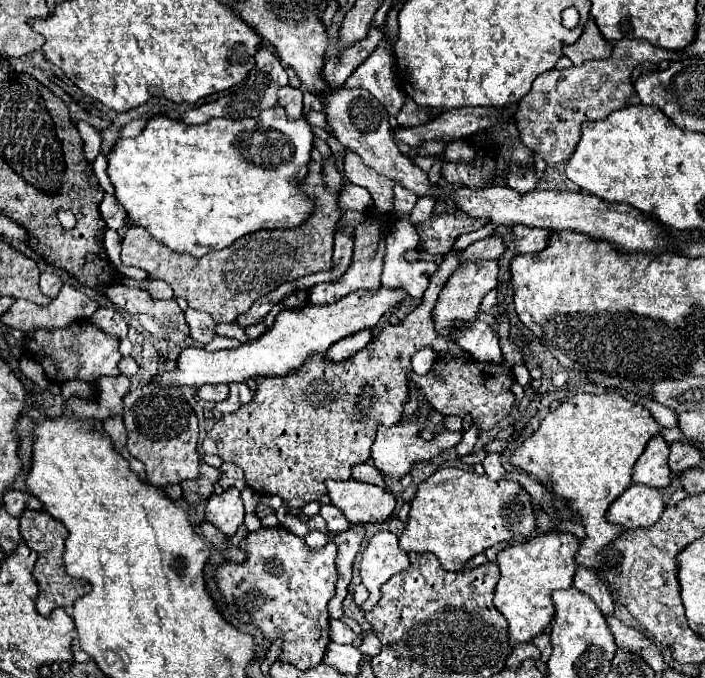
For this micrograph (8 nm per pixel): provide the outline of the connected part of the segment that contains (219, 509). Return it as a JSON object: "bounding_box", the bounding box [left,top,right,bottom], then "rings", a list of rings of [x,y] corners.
{"bounding_box":[206,486,244,536],"rings":[[[232,486],[222,494],[210,496],[206,504],[206,520],[226,536],[234,536],[238,526],[244,522],[244,502],[240,492]]]}

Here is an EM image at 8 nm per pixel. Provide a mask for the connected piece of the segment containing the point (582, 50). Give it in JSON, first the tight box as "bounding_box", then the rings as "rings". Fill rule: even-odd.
{"bounding_box":[562,16,612,64],"rings":[[[590,16],[590,20],[584,26],[584,34],[580,36],[578,42],[566,46],[562,50],[574,64],[582,64],[586,60],[596,60],[596,58],[608,58],[612,54],[612,44],[602,38],[594,18]]]}

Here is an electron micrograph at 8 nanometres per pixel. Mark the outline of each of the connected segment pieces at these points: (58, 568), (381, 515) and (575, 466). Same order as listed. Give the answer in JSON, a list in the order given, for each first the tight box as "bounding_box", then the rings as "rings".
[{"bounding_box":[20,510,90,616],"rings":[[[24,510],[20,516],[20,534],[24,538],[24,542],[28,544],[28,548],[32,548],[38,554],[38,562],[32,570],[38,586],[40,586],[40,594],[36,600],[36,610],[44,616],[50,614],[54,608],[58,606],[72,606],[76,602],[76,598],[80,598],[90,590],[90,584],[86,580],[78,580],[66,574],[64,570],[64,562],[62,562],[62,554],[64,554],[64,540],[68,536],[68,530],[62,522],[58,522],[56,518],[50,518],[50,514],[36,512],[36,510]]]},{"bounding_box":[326,480,396,524],"rings":[[[326,480],[326,488],[332,504],[350,524],[384,522],[392,516],[396,506],[396,500],[388,490],[358,480]]]},{"bounding_box":[510,392,660,582],"rings":[[[600,392],[600,394],[574,394],[566,402],[562,402],[554,412],[550,412],[540,428],[532,432],[530,438],[526,438],[512,454],[510,462],[516,468],[522,468],[528,476],[536,478],[542,486],[548,486],[556,496],[560,496],[566,502],[566,508],[580,518],[580,524],[586,528],[586,538],[580,542],[576,564],[586,566],[596,572],[600,580],[606,582],[606,574],[618,564],[618,550],[612,548],[606,554],[602,554],[608,546],[614,544],[616,538],[624,532],[622,526],[606,522],[606,510],[608,506],[630,486],[632,482],[632,468],[640,454],[644,452],[648,440],[660,432],[660,426],[654,422],[648,410],[644,410],[640,404],[626,400],[620,392]]]}]

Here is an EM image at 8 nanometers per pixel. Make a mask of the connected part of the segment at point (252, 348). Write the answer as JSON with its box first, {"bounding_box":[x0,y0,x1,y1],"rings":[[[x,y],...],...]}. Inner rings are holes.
{"bounding_box":[152,288,406,386],"rings":[[[378,288],[376,292],[354,292],[346,298],[330,304],[330,306],[312,306],[306,304],[302,308],[282,310],[276,316],[272,330],[264,332],[258,340],[244,342],[240,348],[234,350],[216,350],[208,352],[204,348],[184,348],[176,360],[174,370],[164,370],[152,378],[154,384],[160,386],[204,386],[204,384],[220,384],[220,382],[248,382],[256,378],[268,376],[282,376],[290,374],[290,370],[298,370],[310,354],[324,354],[334,342],[352,336],[358,330],[374,328],[382,314],[406,298],[406,290],[388,290]]]}

